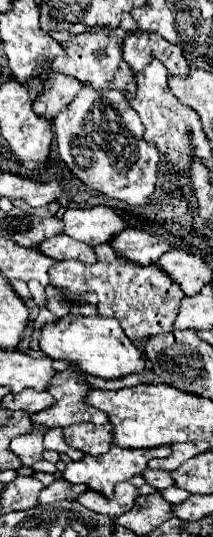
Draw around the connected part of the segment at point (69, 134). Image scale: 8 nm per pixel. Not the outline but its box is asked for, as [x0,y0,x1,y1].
[53,88,159,206]

